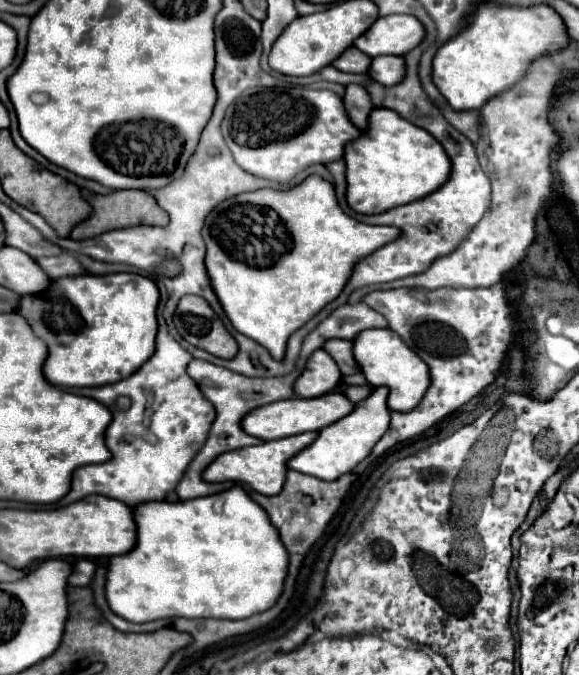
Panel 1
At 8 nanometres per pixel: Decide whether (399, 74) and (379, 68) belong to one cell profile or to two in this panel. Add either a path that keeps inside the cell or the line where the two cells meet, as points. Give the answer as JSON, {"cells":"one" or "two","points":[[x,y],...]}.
{"cells":"one","points":[[389,74]]}

